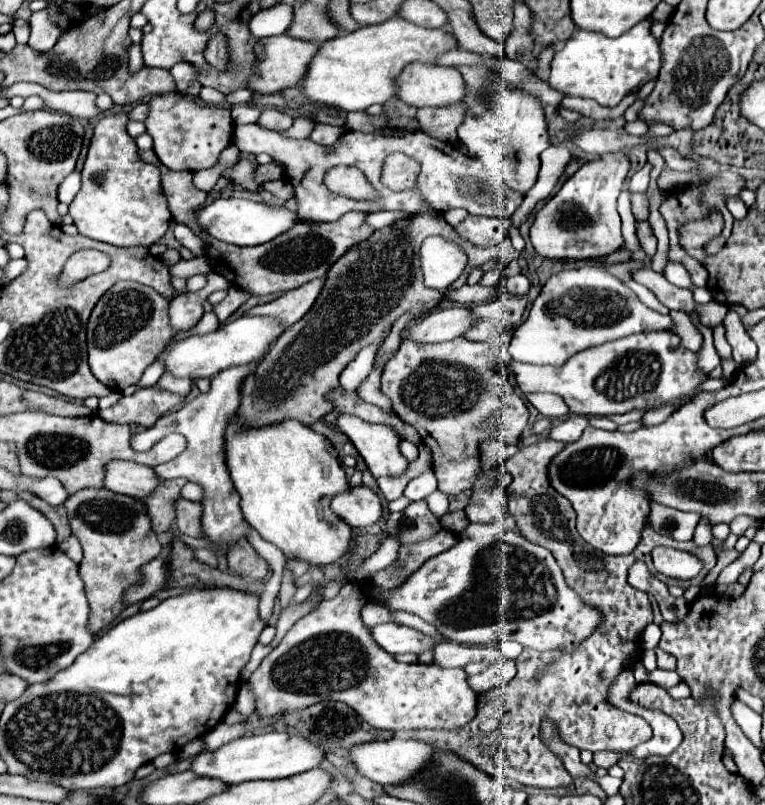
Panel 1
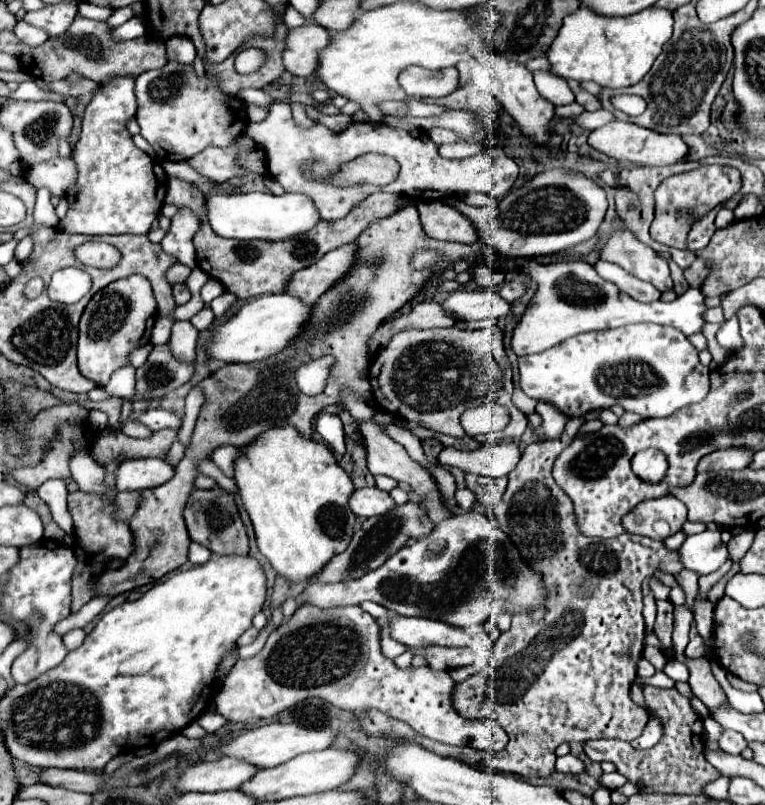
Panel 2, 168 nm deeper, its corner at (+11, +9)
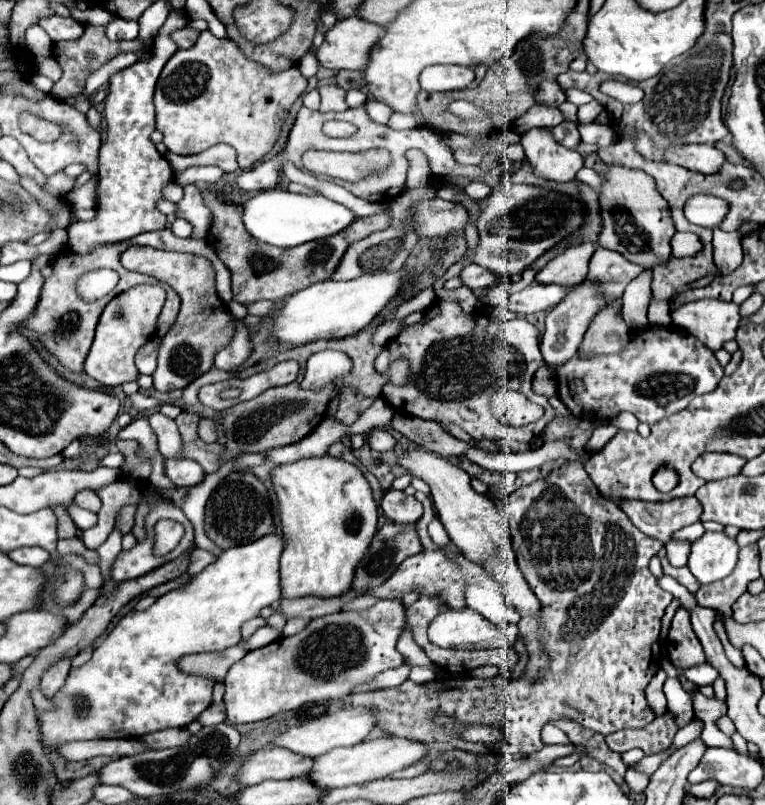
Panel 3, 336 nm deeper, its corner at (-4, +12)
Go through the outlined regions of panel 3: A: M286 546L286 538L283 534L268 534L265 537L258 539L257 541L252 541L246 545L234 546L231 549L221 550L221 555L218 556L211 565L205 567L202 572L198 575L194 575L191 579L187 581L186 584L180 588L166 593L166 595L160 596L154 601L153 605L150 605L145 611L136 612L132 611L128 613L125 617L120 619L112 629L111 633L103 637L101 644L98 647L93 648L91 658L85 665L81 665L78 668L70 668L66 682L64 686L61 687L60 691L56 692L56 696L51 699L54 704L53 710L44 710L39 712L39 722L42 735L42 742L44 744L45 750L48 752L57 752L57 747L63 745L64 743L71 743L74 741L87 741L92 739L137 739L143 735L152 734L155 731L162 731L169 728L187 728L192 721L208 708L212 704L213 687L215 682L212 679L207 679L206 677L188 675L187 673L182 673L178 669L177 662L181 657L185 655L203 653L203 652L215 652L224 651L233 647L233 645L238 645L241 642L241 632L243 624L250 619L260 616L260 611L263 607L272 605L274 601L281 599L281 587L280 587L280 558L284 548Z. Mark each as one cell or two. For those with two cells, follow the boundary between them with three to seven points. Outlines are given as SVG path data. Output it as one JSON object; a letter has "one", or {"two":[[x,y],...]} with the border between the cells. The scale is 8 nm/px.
{"A":"one"}

